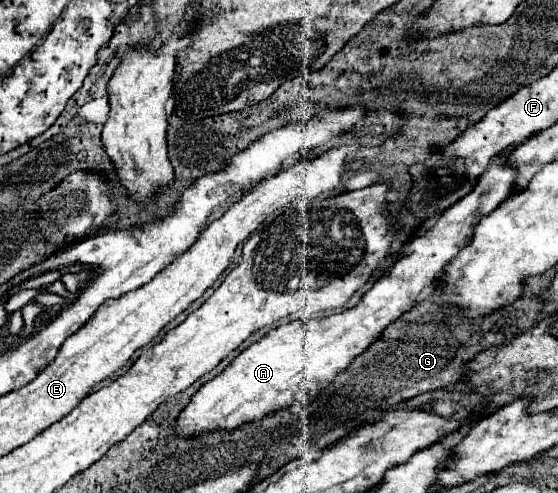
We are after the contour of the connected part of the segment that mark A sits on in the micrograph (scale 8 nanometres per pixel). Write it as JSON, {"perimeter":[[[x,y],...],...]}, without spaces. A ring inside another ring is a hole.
{"perimeter":[[[504,155],[492,159],[476,187],[456,205],[446,209],[422,237],[412,239],[390,269],[390,275],[382,275],[352,309],[324,319],[278,325],[260,341],[248,345],[220,375],[216,375],[214,381],[208,381],[198,389],[182,415],[178,415],[176,435],[190,437],[208,431],[234,431],[246,423],[260,421],[270,413],[288,409],[306,397],[318,397],[338,373],[348,369],[360,351],[366,351],[382,335],[392,321],[412,309],[416,295],[432,285],[446,263],[450,263],[450,259],[470,243],[472,231],[480,219],[512,195],[514,175],[516,171],[506,165]]]}

